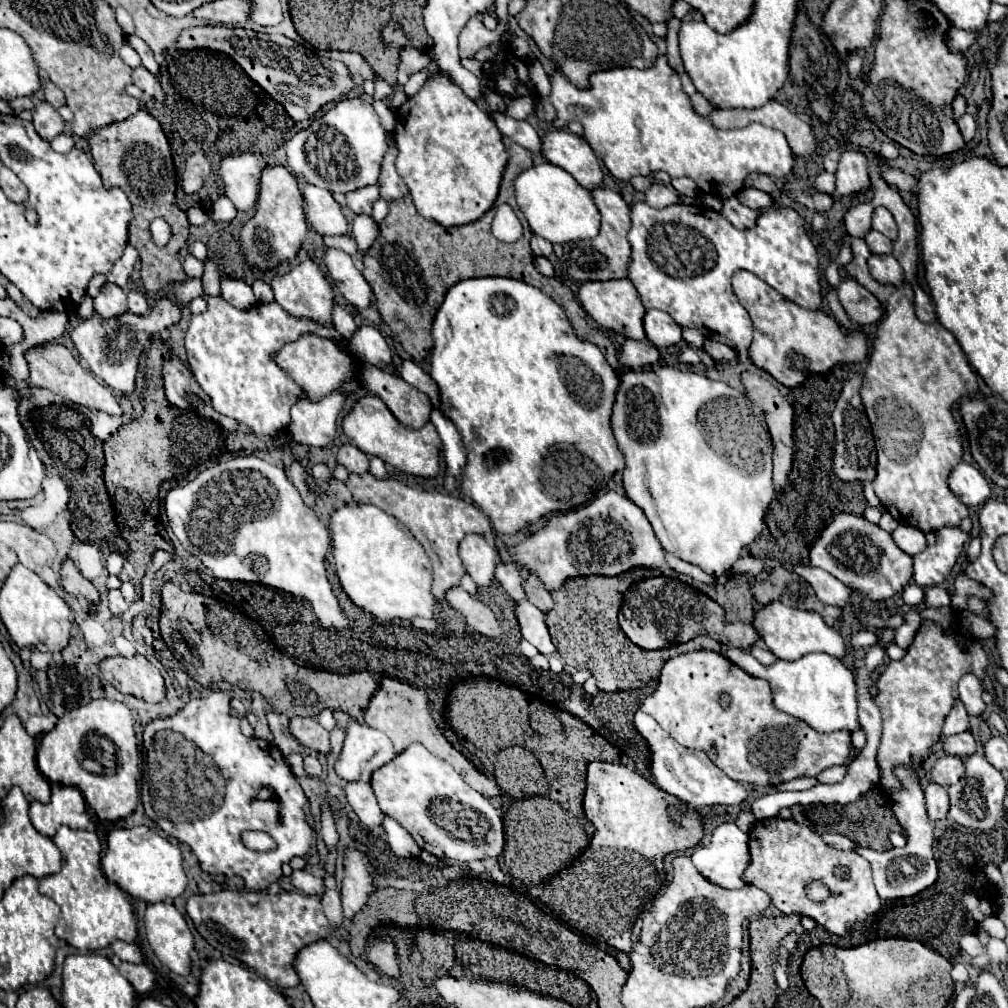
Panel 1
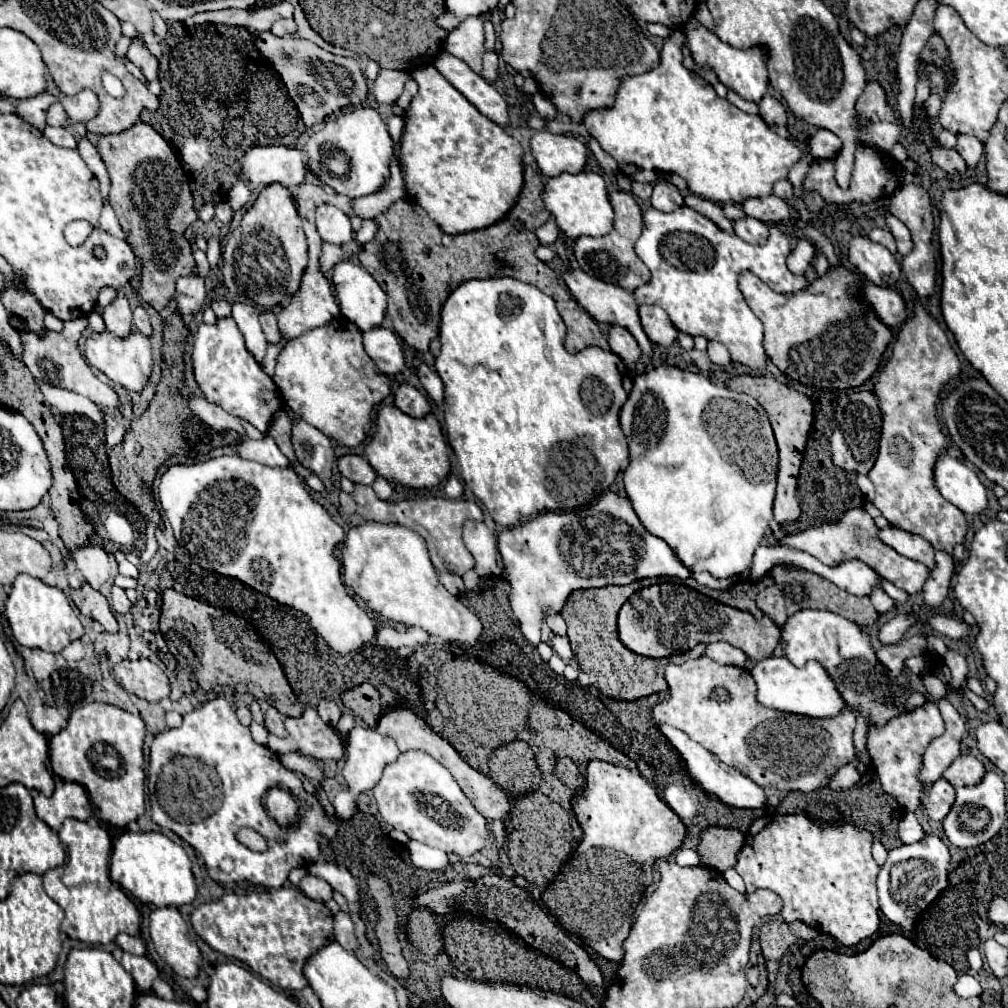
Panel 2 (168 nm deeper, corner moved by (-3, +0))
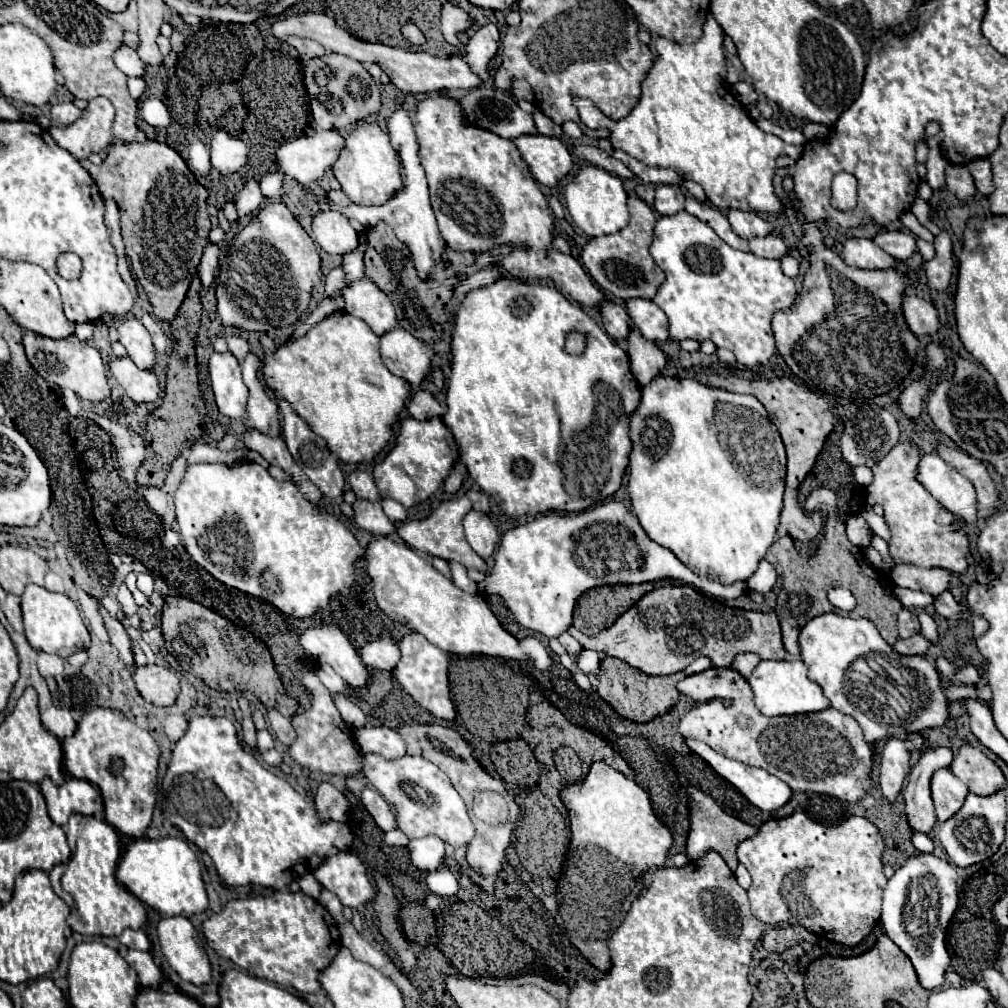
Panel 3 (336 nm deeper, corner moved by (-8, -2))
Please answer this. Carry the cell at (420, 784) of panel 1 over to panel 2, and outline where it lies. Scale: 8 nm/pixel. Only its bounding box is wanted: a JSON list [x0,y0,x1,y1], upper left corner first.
[373,752,491,856]

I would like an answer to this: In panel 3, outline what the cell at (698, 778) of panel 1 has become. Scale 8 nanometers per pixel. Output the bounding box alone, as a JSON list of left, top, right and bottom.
[686,738,792,812]

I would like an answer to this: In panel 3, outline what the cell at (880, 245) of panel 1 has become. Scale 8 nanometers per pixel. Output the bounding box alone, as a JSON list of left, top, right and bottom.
[874,230,916,260]

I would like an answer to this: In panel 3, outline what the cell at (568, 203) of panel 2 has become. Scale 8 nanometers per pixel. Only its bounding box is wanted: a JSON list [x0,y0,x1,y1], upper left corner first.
[566,166,630,236]

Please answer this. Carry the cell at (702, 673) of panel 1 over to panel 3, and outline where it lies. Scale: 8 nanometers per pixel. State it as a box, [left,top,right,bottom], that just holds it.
[678,666,872,802]

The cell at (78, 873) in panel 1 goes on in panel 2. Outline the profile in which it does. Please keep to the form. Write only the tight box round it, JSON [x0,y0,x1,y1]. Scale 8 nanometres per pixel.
[43,818,139,944]

